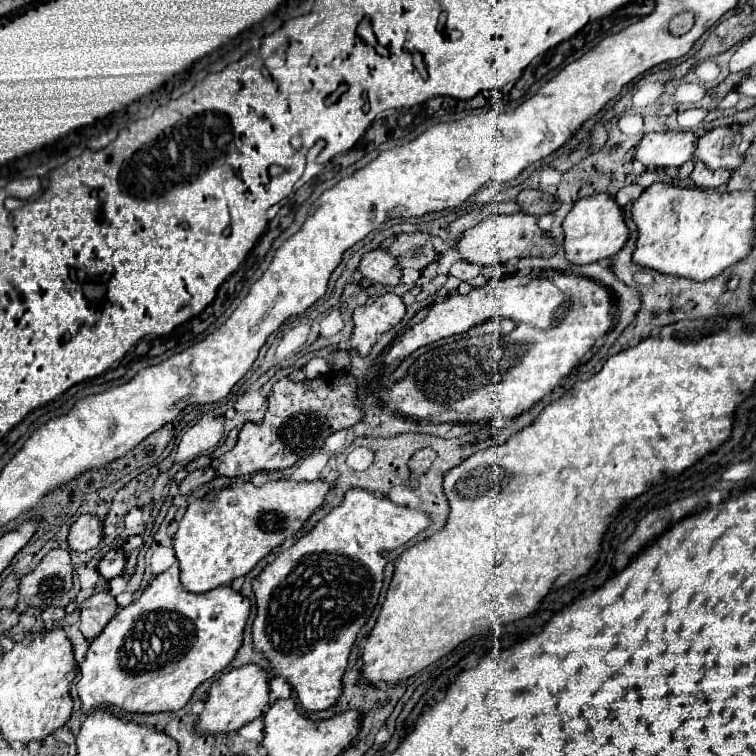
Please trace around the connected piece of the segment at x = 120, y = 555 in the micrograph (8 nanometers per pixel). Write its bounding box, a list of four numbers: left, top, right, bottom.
[99,548,125,580]

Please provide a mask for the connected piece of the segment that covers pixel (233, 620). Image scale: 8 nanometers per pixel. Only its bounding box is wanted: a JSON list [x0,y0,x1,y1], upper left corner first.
[77,562,251,714]

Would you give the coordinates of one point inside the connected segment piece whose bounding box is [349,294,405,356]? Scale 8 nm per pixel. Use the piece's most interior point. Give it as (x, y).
(371, 320)

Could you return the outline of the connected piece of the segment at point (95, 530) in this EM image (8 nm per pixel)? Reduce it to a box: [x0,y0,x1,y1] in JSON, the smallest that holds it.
[69,514,103,552]

